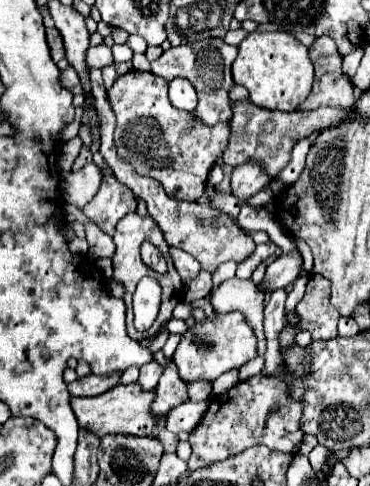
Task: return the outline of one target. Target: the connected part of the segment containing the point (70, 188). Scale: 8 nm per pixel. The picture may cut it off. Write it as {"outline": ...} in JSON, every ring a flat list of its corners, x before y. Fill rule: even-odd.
{"outline":[[89,163,83,169,63,177,61,189,63,189,65,201,73,203,77,209,83,209,85,203,95,197,95,191,99,189,101,179,103,179,103,173,95,163]]}

